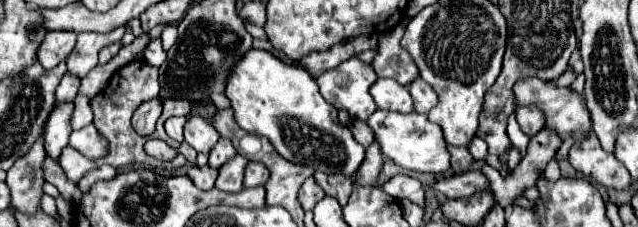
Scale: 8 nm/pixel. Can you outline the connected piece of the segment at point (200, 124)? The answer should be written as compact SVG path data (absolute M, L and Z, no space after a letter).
M191 117L185 125L185 141L197 153L209 153L211 147L215 147L215 143L219 141L219 133L209 121L201 117Z

